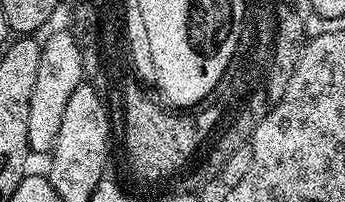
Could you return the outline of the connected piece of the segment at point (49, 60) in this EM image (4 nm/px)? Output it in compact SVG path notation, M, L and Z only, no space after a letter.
M55 32L41 44L41 66L37 66L37 82L33 82L33 98L29 98L29 146L31 152L50 153L57 142L57 134L61 134L61 121L65 118L65 106L69 98L73 98L73 90L85 80L85 52L67 32Z

